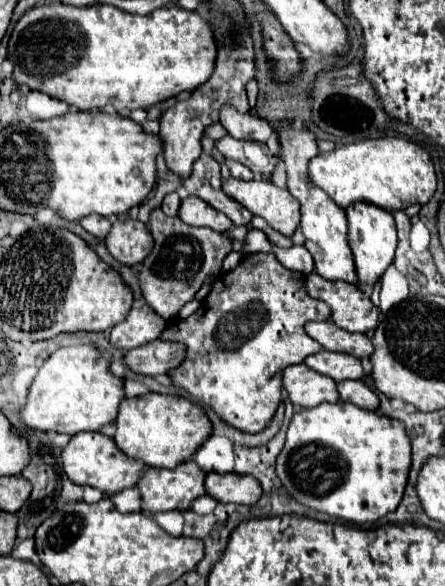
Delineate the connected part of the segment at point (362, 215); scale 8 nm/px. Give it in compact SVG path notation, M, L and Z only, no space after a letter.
M366 201L348 205L346 217L348 217L348 245L354 253L360 285L364 285L364 283L372 285L382 277L386 267L394 261L394 251L396 251L394 217L392 217L392 213L388 213L376 205L366 205Z

